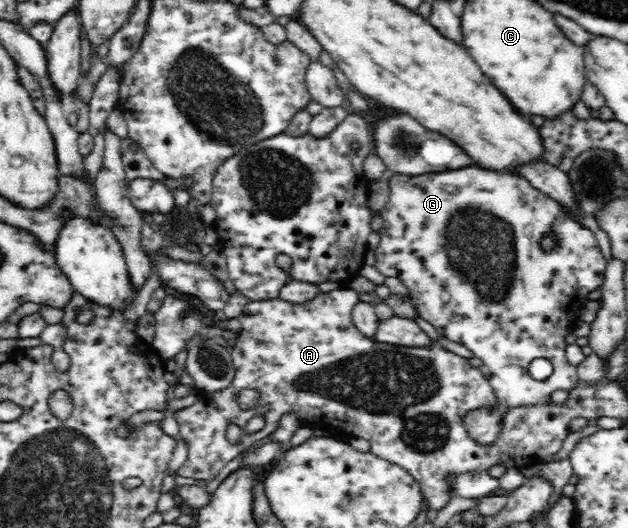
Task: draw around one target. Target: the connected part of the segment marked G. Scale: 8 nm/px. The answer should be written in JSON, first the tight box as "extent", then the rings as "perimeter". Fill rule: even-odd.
{"extent":[375,165,606,445],"perimeter":[[[467,165],[463,168],[443,169],[442,171],[429,171],[422,173],[401,173],[394,172],[388,180],[389,200],[388,204],[379,212],[383,219],[384,229],[381,231],[381,244],[376,249],[377,262],[375,267],[385,277],[397,277],[403,280],[422,318],[432,324],[439,333],[445,335],[449,340],[465,345],[475,356],[483,360],[483,370],[489,376],[493,385],[495,398],[492,404],[473,408],[463,414],[461,421],[467,436],[482,445],[495,442],[503,428],[505,428],[505,416],[511,410],[515,410],[518,404],[531,404],[537,401],[548,401],[551,399],[551,392],[557,389],[567,390],[571,388],[577,380],[576,367],[571,366],[565,358],[564,347],[567,346],[565,336],[572,330],[574,324],[579,321],[579,314],[587,301],[589,292],[598,288],[603,280],[603,272],[606,268],[605,254],[601,252],[601,246],[597,242],[597,236],[593,230],[585,228],[576,222],[565,210],[561,208],[560,202],[550,194],[542,192],[541,189],[531,185],[529,179],[520,175],[515,170],[491,169],[476,165]],[[551,241],[551,245],[545,247],[544,243]],[[537,358],[546,358],[551,364],[551,374],[537,380],[529,372],[529,364]]]}

